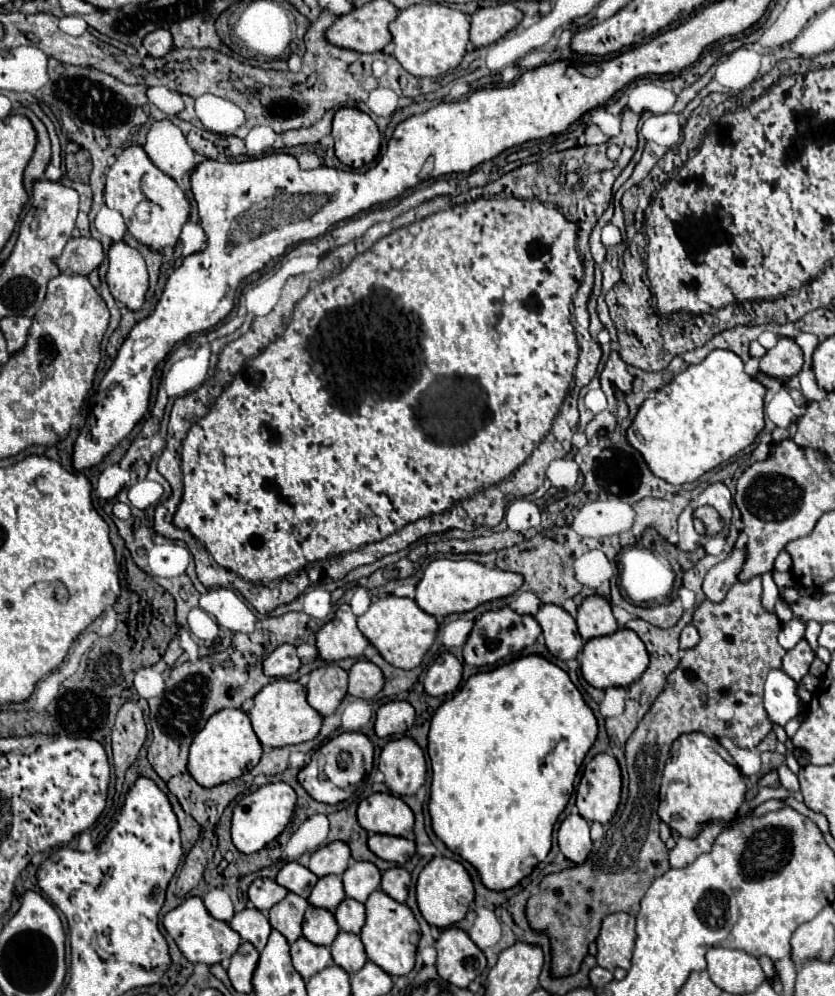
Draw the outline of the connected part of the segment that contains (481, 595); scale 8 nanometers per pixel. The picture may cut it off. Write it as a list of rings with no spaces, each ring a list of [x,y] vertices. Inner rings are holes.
[[[433,560],[427,570],[423,572],[421,582],[417,584],[417,596],[415,602],[421,610],[435,618],[443,618],[447,614],[461,614],[477,608],[483,602],[495,600],[495,598],[505,598],[513,594],[519,586],[523,584],[521,574],[513,572],[503,572],[497,568],[485,568],[479,562],[471,560]]]

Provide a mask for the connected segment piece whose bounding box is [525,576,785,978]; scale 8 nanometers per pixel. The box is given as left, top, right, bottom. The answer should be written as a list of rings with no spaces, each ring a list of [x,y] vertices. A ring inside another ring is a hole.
[[[753,578],[749,582],[737,582],[727,592],[725,600],[719,604],[713,604],[705,600],[693,616],[693,626],[699,630],[701,642],[685,650],[679,666],[667,676],[667,684],[663,692],[657,696],[657,700],[651,704],[645,718],[639,722],[635,732],[629,736],[625,744],[625,756],[627,756],[627,772],[629,772],[629,798],[625,804],[625,810],[621,818],[611,824],[607,830],[603,844],[597,852],[597,856],[605,856],[597,862],[597,858],[587,860],[579,866],[565,868],[557,874],[547,874],[539,884],[539,894],[531,896],[525,906],[525,916],[535,932],[543,932],[549,938],[551,944],[551,976],[563,978],[573,976],[579,972],[583,958],[587,956],[587,946],[597,938],[601,920],[613,912],[627,912],[631,916],[637,914],[639,902],[645,894],[645,890],[651,886],[653,878],[665,874],[669,870],[667,862],[667,848],[659,838],[659,816],[657,816],[657,794],[661,784],[663,766],[667,762],[671,744],[681,736],[689,732],[701,732],[711,738],[727,736],[737,746],[753,750],[769,732],[771,722],[767,720],[765,708],[761,704],[763,698],[763,682],[771,668],[781,666],[781,658],[785,656],[785,650],[777,642],[777,634],[781,630],[781,622],[775,614],[769,614],[761,606],[761,578]]]

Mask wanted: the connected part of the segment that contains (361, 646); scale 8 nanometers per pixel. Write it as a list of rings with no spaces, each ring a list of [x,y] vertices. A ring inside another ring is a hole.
[[[347,604],[339,606],[335,618],[319,628],[315,634],[315,646],[319,660],[337,662],[343,658],[361,658],[369,646],[365,636],[357,628],[357,618]]]

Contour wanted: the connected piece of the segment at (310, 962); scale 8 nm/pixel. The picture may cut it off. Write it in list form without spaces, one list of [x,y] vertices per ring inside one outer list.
[[[301,936],[297,942],[291,944],[291,958],[293,958],[295,970],[303,976],[303,980],[309,980],[313,974],[333,964],[333,956],[329,948],[317,946],[309,942],[305,936]]]

